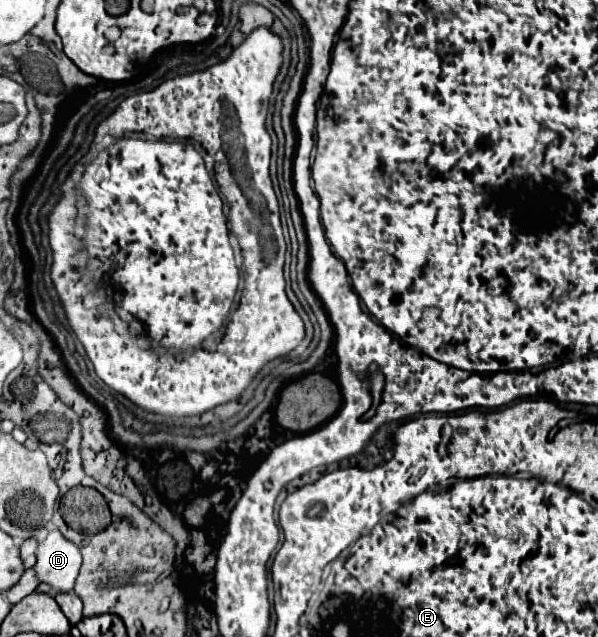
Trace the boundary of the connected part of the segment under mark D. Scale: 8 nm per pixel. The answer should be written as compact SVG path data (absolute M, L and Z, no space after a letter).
M60 530L48 532L38 544L36 572L40 582L48 582L56 592L68 592L74 588L74 580L80 572L82 556L76 544L66 540Z

